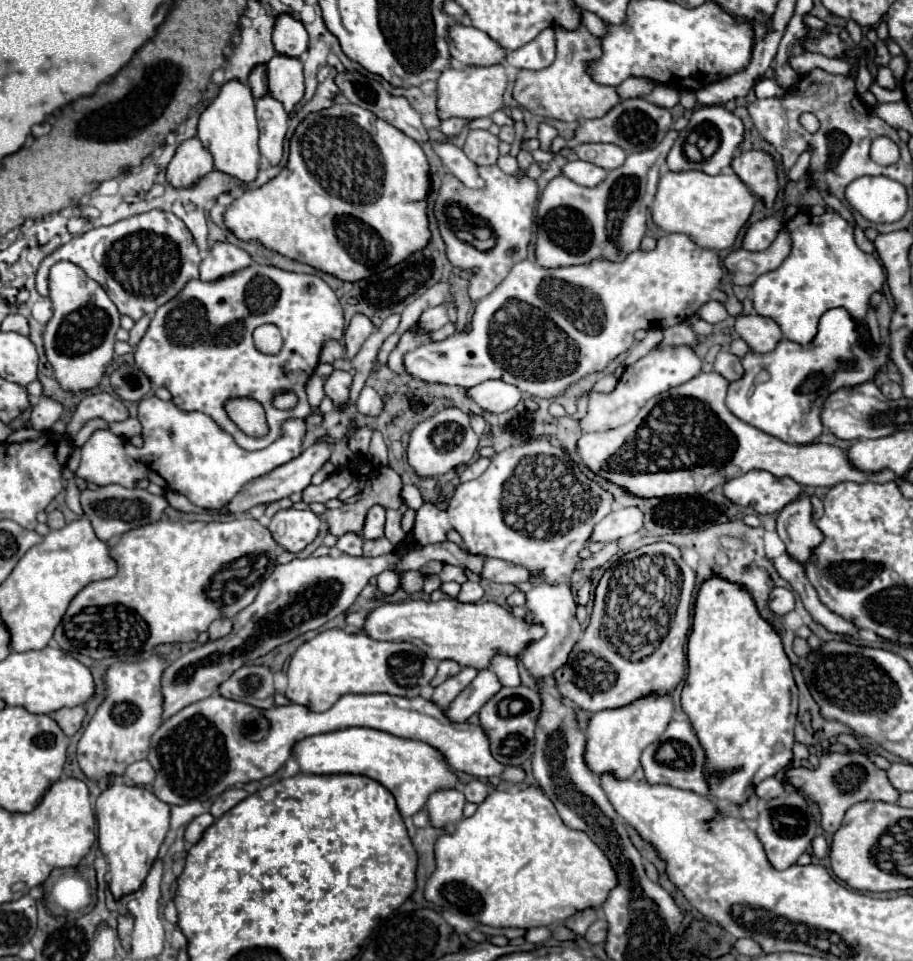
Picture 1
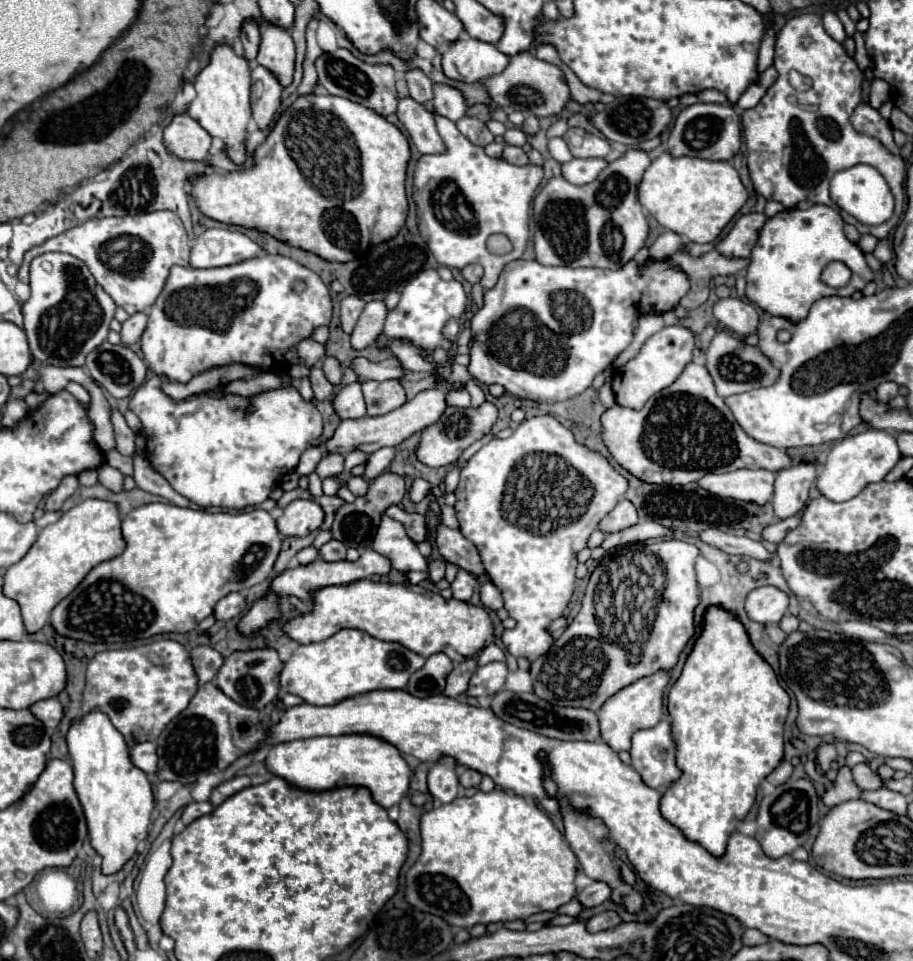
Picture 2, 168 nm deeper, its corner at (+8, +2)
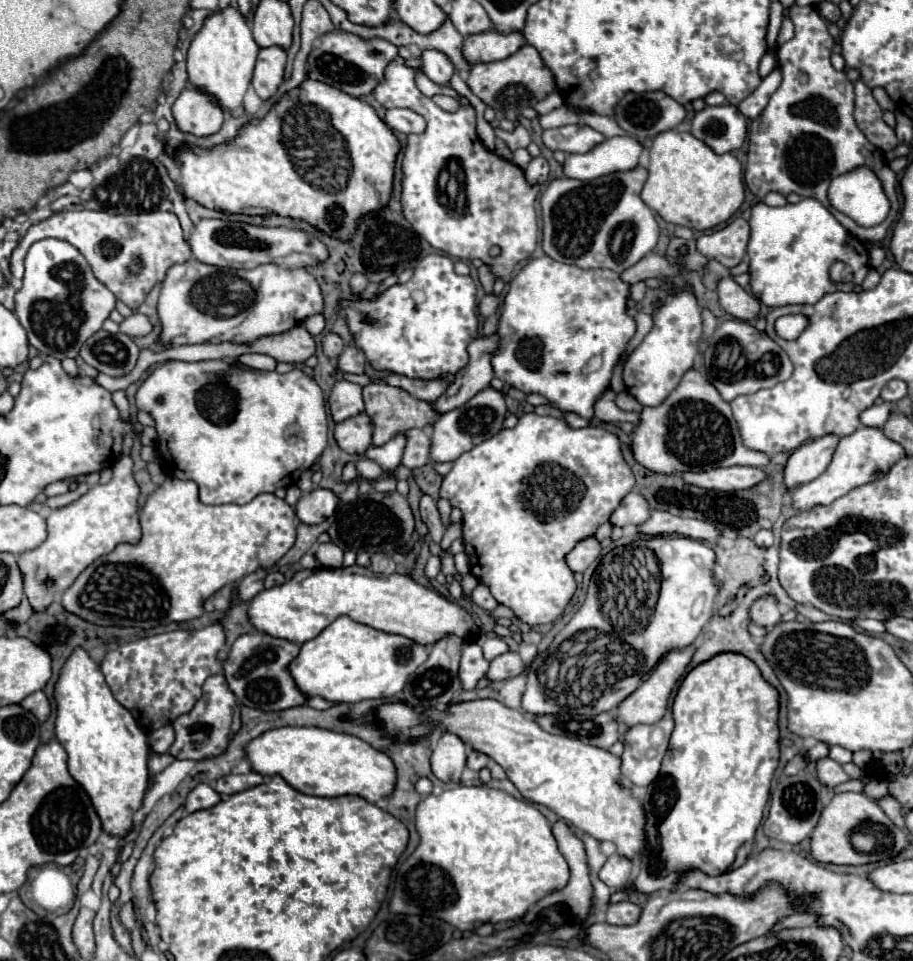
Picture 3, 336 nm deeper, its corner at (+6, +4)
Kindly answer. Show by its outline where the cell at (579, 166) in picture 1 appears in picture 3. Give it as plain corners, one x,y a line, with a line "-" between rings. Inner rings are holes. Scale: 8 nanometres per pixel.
610,137
584,155
568,155
564,175
570,179
596,179
616,171
630,171
638,165
644,147
634,137

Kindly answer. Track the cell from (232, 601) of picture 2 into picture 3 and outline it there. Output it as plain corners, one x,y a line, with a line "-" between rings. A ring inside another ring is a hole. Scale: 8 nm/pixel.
256,569
256,573
246,575
240,583
238,583
238,593
240,593
240,601
250,601
256,593
260,593
264,589
264,577
268,575
268,569

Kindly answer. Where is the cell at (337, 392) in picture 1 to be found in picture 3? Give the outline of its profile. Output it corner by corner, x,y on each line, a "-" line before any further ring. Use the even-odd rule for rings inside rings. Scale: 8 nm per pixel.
326,333
324,339
322,339
322,349
324,349
324,353
326,353
330,359
336,359
336,357
342,353
342,349
344,349
344,341
342,341
342,337
336,335
336,333

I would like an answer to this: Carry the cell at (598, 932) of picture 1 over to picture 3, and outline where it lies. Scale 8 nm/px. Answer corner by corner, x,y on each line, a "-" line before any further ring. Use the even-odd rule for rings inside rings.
620,901
610,905
606,913
606,921
610,925
634,925
640,919
640,913
642,913
642,905
632,901

